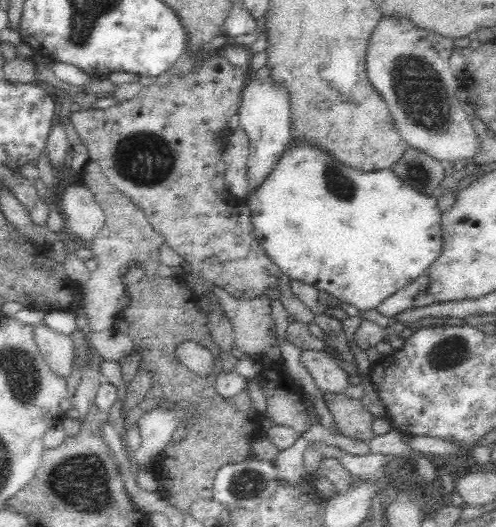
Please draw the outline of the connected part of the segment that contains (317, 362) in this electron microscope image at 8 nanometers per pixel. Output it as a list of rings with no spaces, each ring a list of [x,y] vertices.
[[[305,349],[299,360],[322,393],[341,394],[344,387],[350,384],[348,374],[330,352]]]

